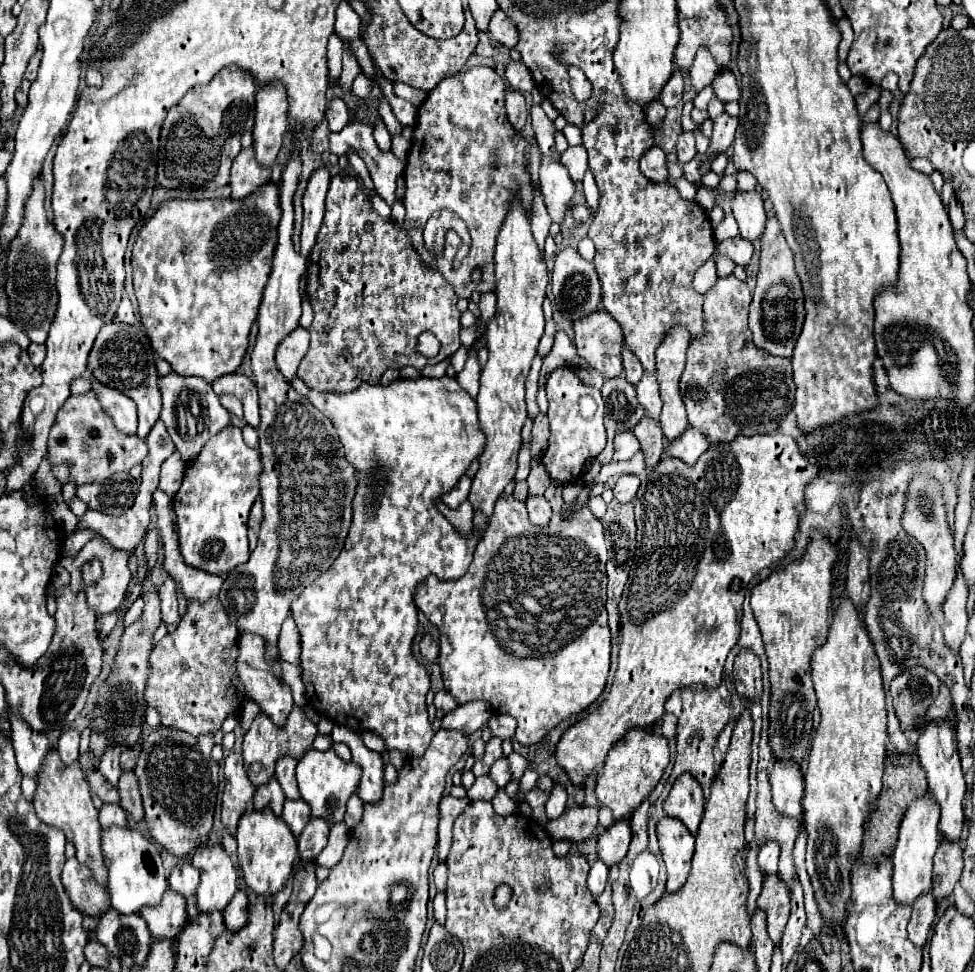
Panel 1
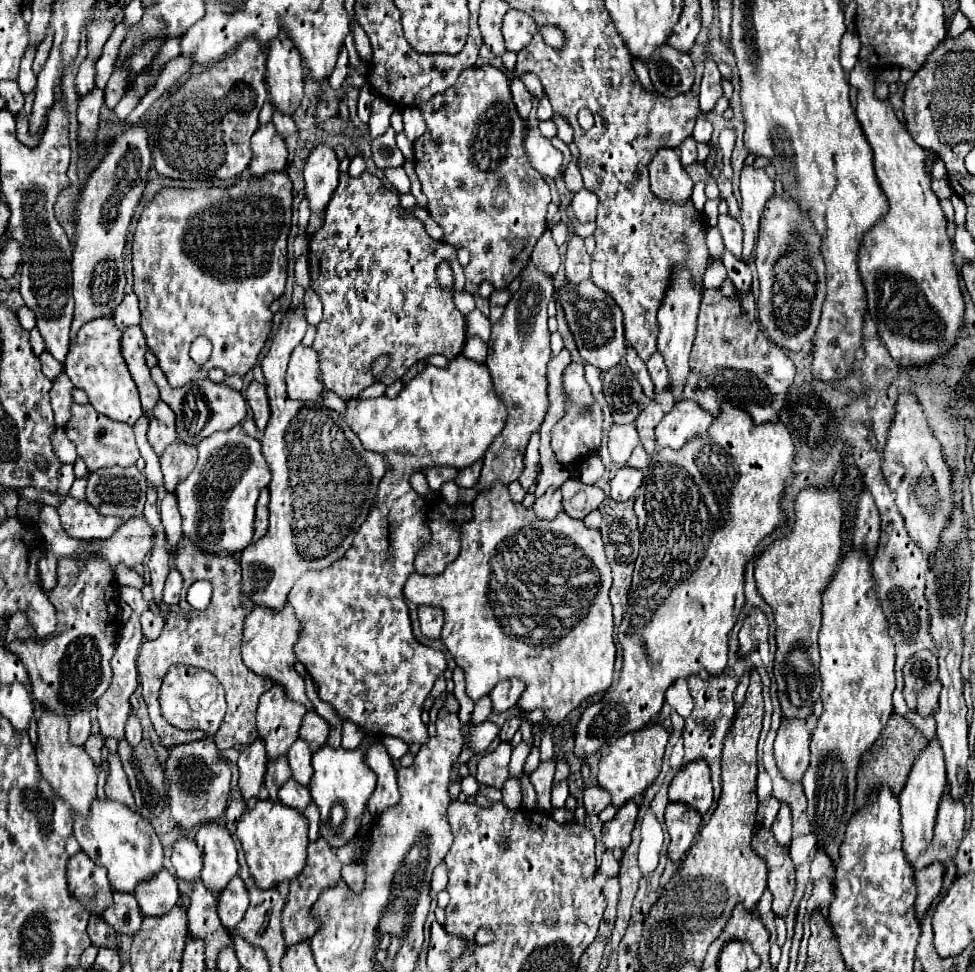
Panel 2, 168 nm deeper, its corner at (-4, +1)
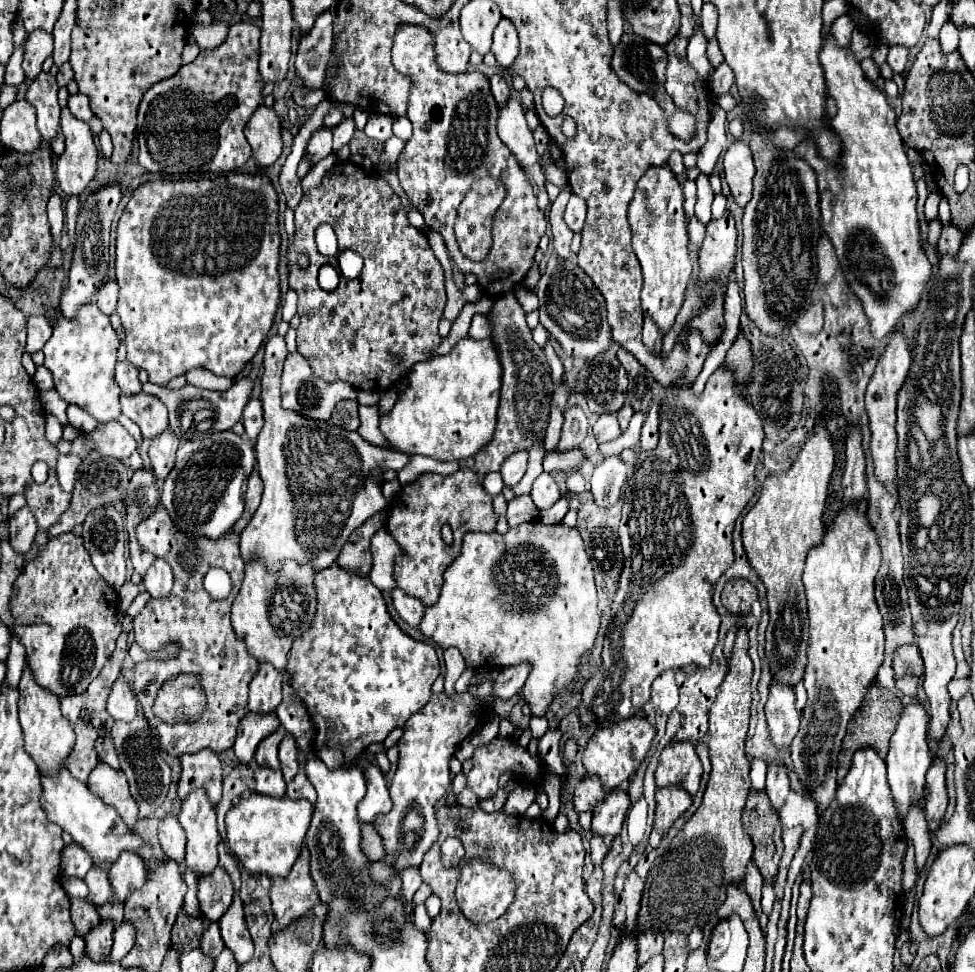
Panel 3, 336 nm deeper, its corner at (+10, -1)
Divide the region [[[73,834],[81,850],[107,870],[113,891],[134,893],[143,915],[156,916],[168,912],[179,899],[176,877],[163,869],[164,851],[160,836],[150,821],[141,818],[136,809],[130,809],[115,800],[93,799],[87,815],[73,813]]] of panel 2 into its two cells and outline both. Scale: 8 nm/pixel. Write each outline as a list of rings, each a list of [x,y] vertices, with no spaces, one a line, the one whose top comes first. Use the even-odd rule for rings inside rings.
[[[93,799],[87,815],[73,813],[73,834],[81,850],[107,870],[113,891],[134,893],[137,884],[163,869],[164,851],[160,836],[150,821],[141,818],[136,809],[130,809],[115,800]]]
[[[160,869],[137,884],[134,896],[143,915],[156,916],[168,912],[183,898],[178,889],[176,877],[168,870]]]

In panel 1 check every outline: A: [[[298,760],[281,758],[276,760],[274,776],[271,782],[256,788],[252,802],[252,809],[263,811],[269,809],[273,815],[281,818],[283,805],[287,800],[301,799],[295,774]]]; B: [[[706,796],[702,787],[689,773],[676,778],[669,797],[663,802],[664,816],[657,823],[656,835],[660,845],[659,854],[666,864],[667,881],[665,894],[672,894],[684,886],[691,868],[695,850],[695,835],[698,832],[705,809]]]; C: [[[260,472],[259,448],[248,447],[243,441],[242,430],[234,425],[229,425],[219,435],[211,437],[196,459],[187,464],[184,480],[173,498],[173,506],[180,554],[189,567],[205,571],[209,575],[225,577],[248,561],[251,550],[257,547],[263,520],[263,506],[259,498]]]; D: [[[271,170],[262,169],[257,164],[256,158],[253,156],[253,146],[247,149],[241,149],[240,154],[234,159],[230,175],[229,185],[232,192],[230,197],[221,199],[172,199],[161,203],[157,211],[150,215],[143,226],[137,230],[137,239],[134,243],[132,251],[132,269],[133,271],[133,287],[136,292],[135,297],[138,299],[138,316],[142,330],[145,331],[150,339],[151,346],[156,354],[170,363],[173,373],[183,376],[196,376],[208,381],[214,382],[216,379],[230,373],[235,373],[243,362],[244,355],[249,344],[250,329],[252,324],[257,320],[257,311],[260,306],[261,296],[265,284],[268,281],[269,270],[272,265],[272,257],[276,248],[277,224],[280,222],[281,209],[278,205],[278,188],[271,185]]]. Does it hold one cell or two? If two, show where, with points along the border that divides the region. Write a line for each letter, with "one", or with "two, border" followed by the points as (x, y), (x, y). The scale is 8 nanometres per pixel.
A: two, border (272, 776), (279, 784), (286, 800)
B: two, border (664, 814), (677, 818), (694, 836)
C: two, border (258, 498), (252, 503), (246, 526), (246, 536), (250, 550)
D: two, border (268, 182), (242, 199), (230, 197)

